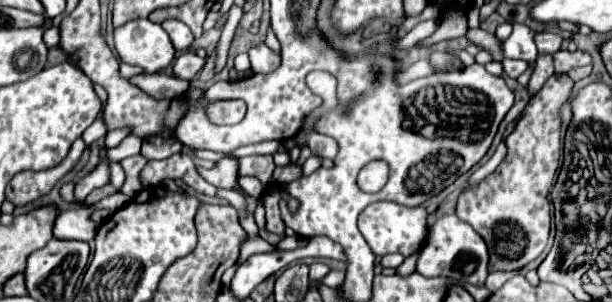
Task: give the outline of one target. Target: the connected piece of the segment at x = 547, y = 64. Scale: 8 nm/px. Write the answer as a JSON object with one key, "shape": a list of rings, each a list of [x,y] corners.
{"shape":[[[540,54],[536,58],[536,68],[534,68],[534,74],[528,82],[528,94],[532,96],[532,92],[538,92],[544,82],[554,74],[554,68],[552,68],[552,54]]]}

